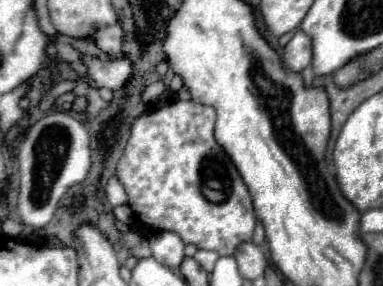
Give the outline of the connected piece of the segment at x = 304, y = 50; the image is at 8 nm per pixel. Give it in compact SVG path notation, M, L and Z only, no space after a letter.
M296 30L292 40L286 44L282 60L290 72L302 72L312 62L312 42L308 42L308 36L302 30Z

